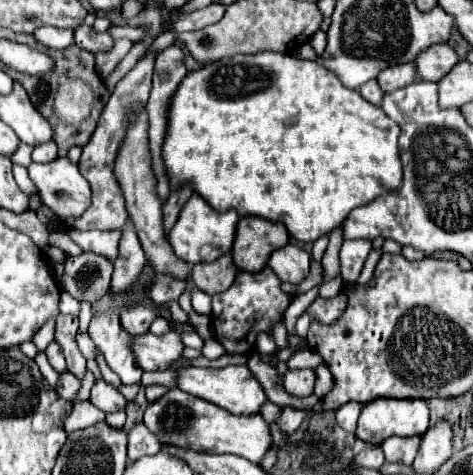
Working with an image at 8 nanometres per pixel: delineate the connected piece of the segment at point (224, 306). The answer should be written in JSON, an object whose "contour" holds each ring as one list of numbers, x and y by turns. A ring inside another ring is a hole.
{"contour":[[265,266,265,270,261,272,239,272,229,290,213,296,211,318,217,334,215,338,225,346,229,354,249,354,255,346,257,334,271,330,273,324,283,316,291,300,293,296,281,290,281,280,269,266]]}

